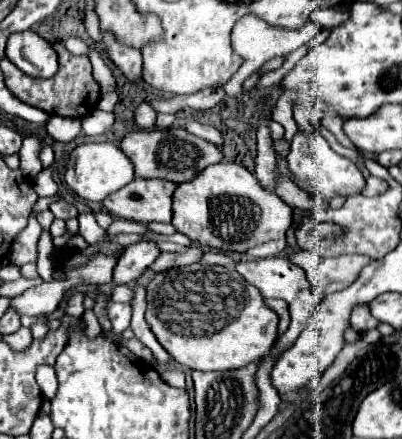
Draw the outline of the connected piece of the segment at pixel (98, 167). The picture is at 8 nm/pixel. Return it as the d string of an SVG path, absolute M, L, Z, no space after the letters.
M86 143L78 145L66 159L66 173L64 181L68 187L86 201L102 201L110 193L118 191L126 183L134 179L134 165L132 161L112 143Z

